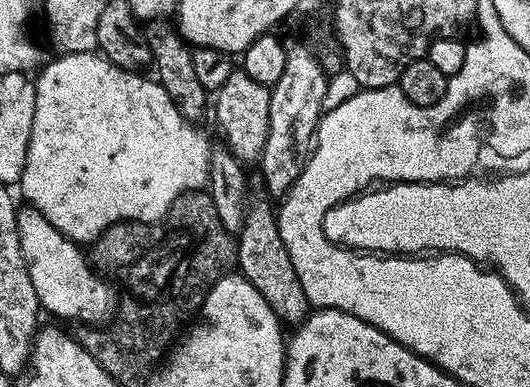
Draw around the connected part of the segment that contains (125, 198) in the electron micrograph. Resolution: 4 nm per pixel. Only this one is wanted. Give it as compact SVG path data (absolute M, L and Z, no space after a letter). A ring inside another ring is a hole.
M69 52L49 59L39 69L35 77L36 101L34 102L34 126L28 143L26 166L22 170L18 181L18 189L25 196L31 207L37 208L69 240L77 242L94 242L100 233L105 232L112 224L125 222L139 222L142 224L155 224L170 210L170 206L184 192L194 192L203 189L208 183L208 167L212 161L210 143L199 132L197 125L190 120L184 120L178 110L175 100L166 94L166 90L155 79L147 80L140 72L128 72L111 64L102 54L96 52Z

